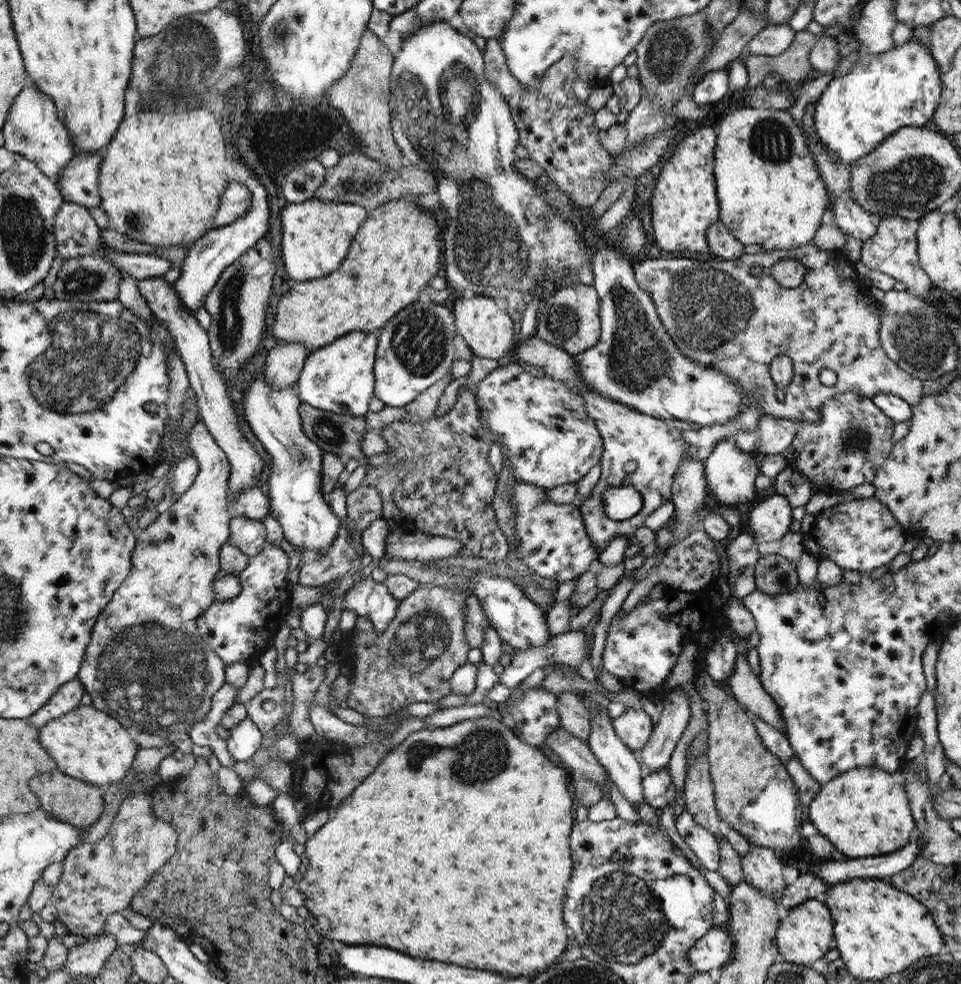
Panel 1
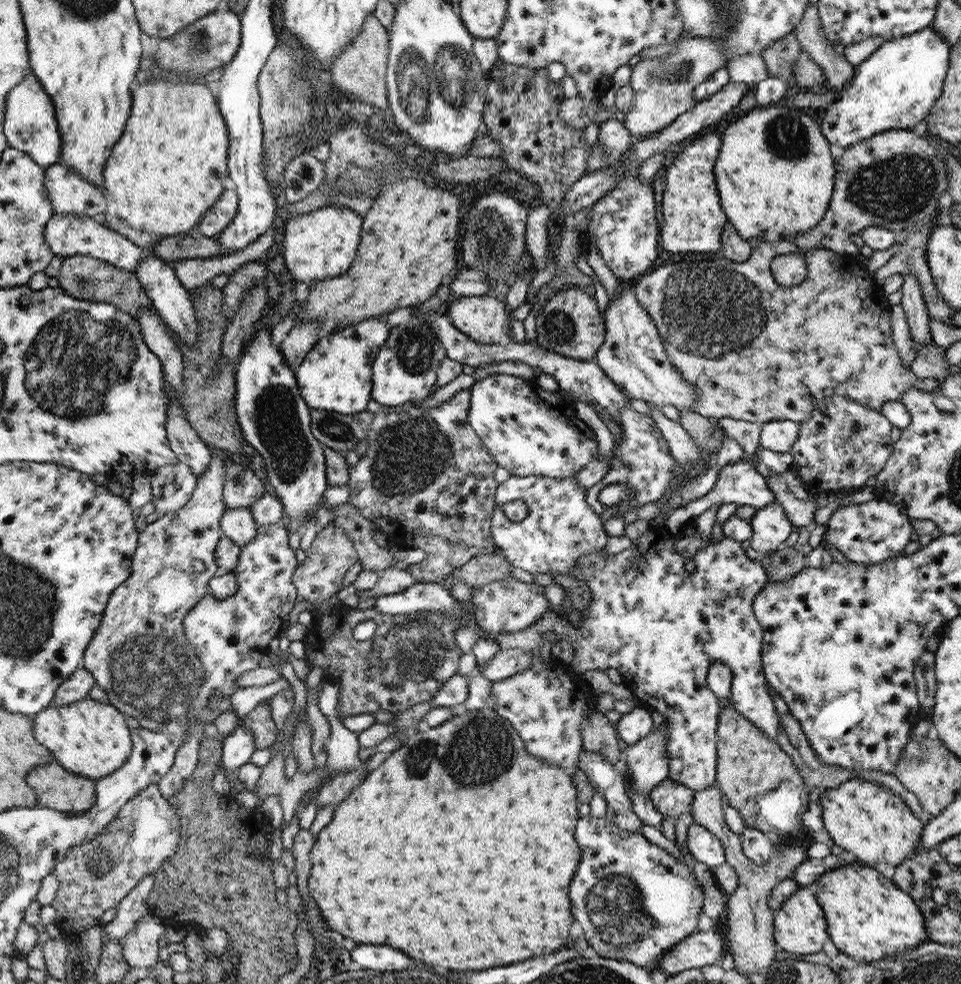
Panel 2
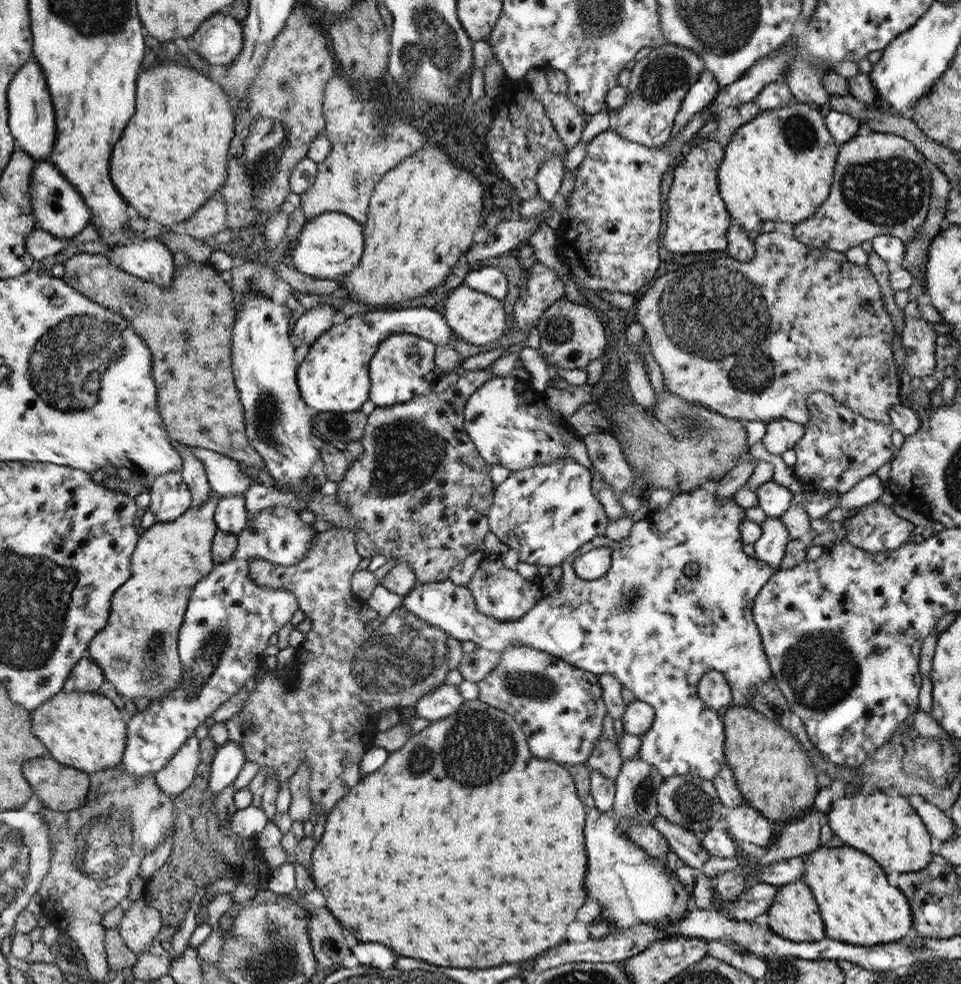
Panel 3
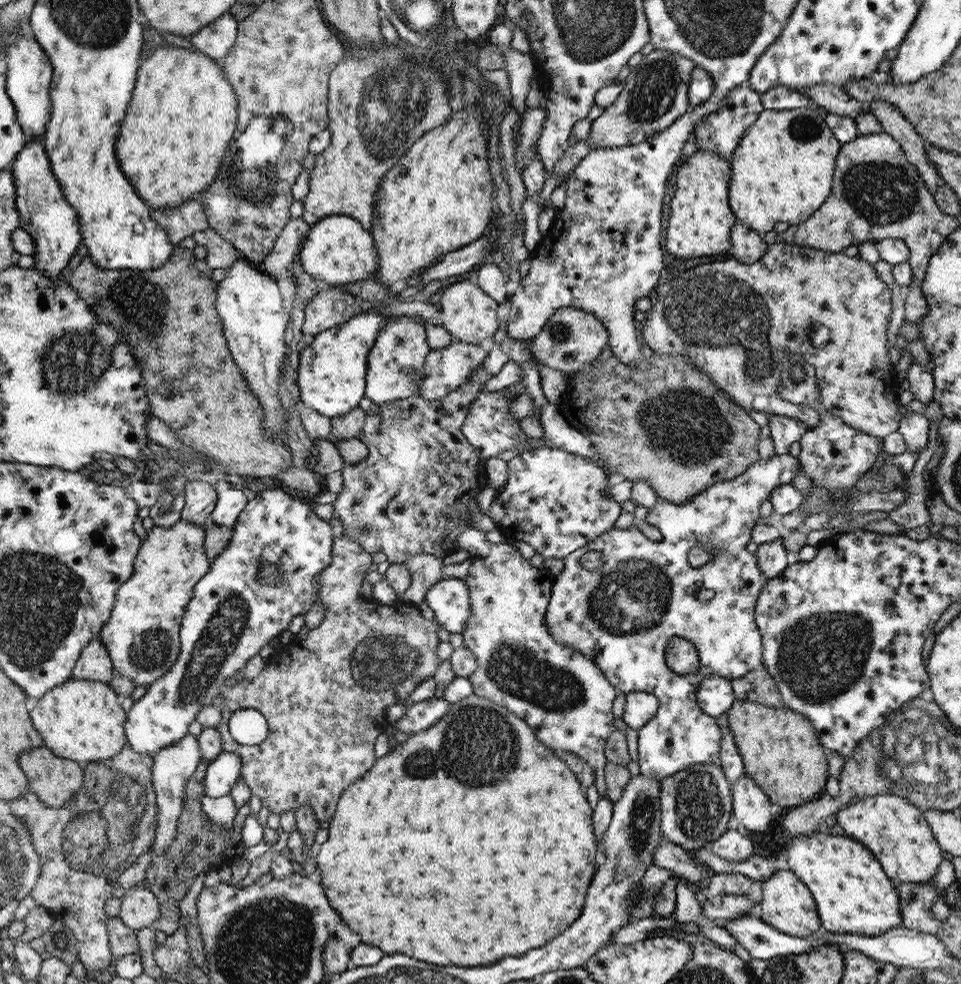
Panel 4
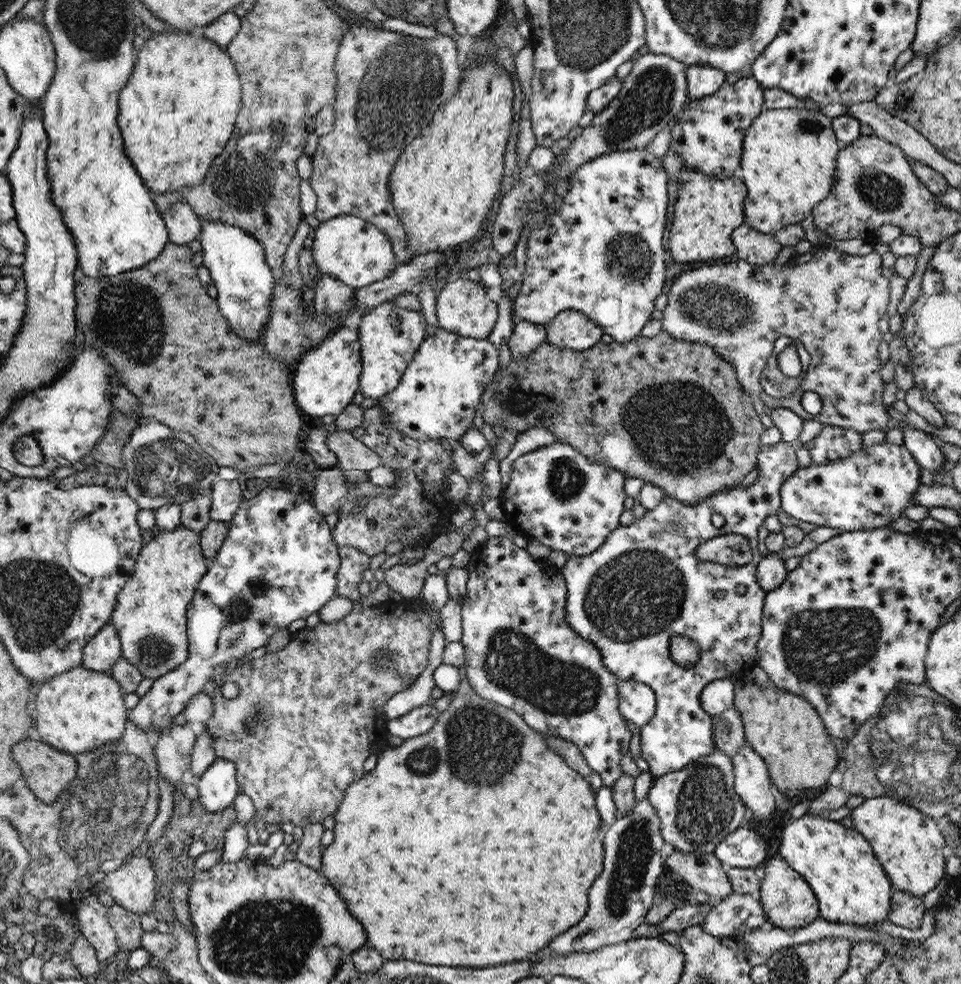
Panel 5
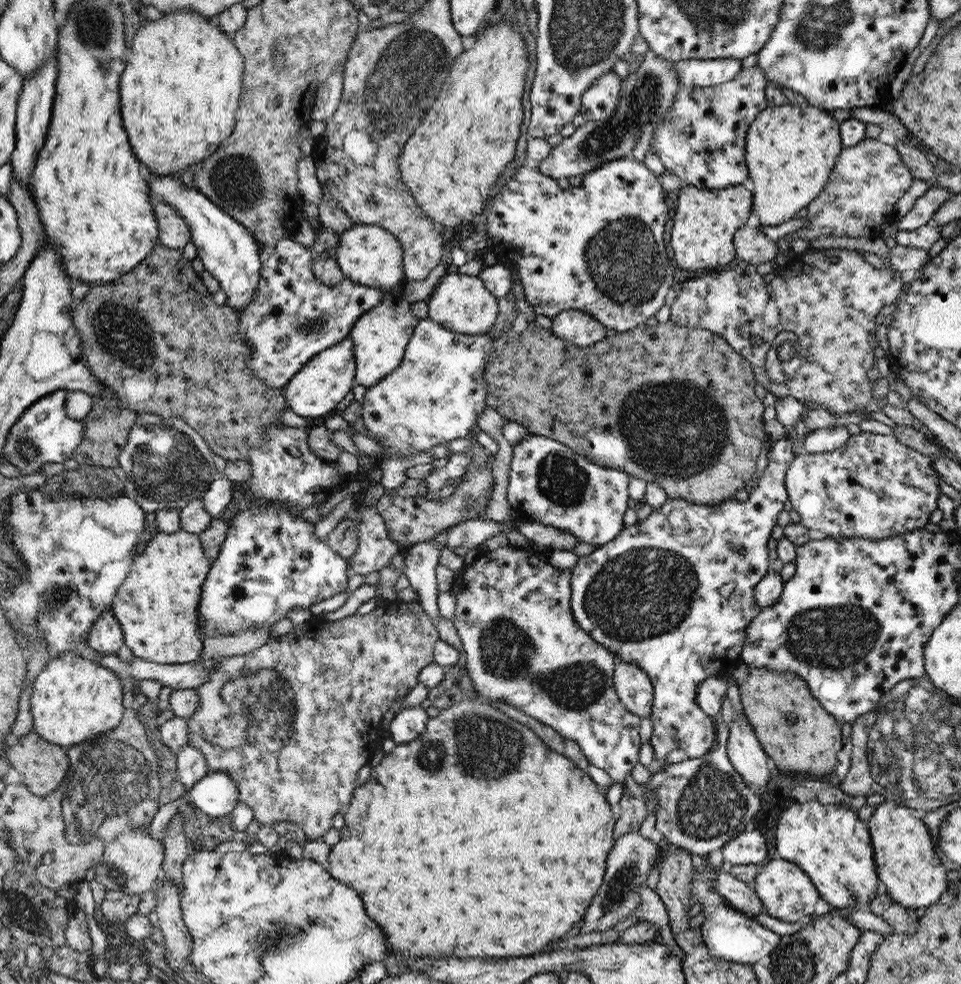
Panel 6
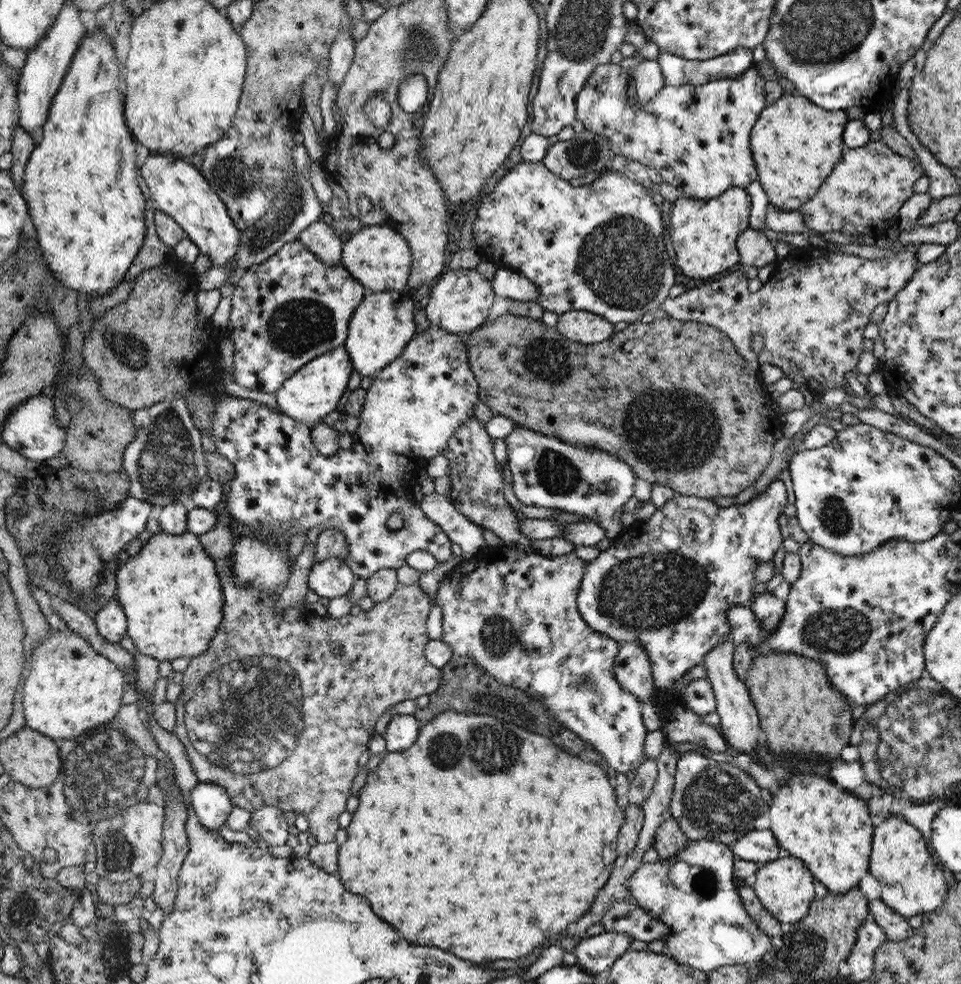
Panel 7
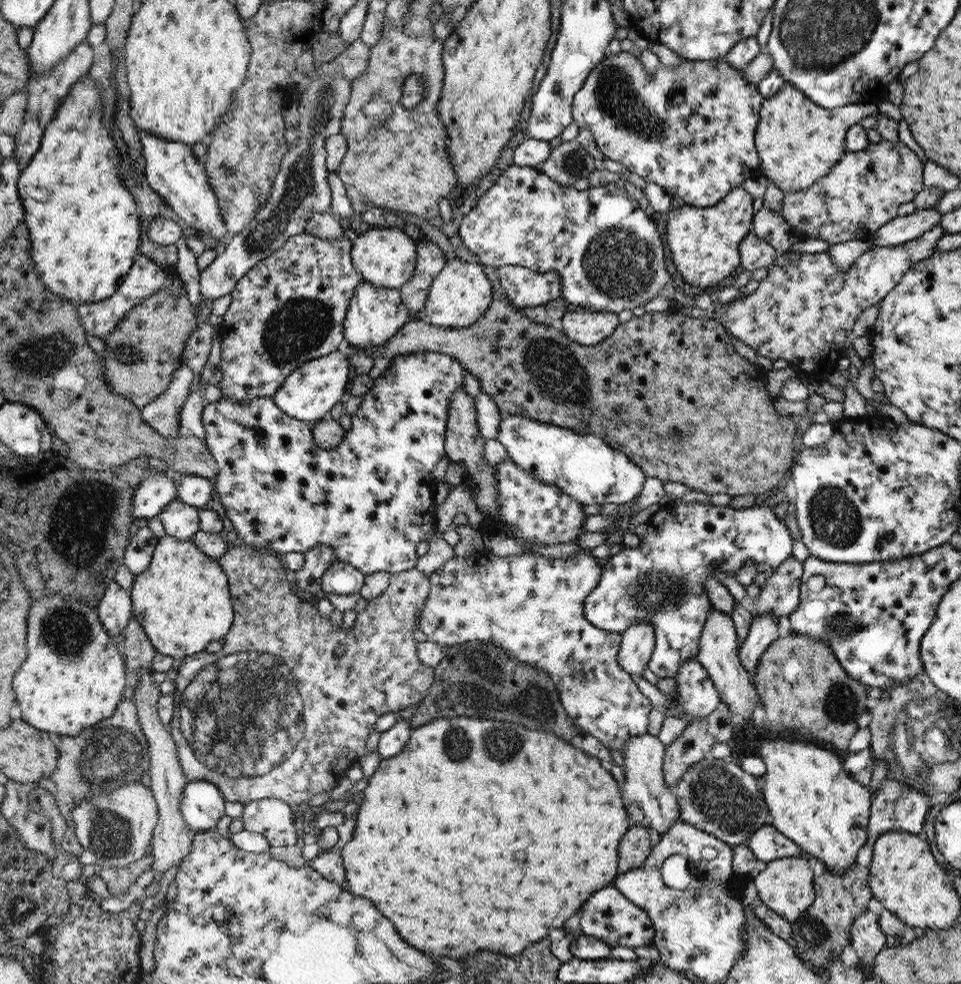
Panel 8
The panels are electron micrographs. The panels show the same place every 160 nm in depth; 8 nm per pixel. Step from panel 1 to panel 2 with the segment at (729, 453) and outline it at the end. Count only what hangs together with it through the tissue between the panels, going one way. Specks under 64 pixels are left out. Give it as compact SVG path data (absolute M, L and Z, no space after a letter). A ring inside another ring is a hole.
M740 459L736 463L726 464L718 474L718 480L705 496L694 499L684 506L678 507L671 511L668 520L666 521L665 528L669 529L672 533L681 533L682 529L689 523L693 522L704 514L708 509L713 508L715 504L736 503L739 506L753 506L756 509L764 508L776 502L773 491L769 489L767 482L767 472L749 460Z

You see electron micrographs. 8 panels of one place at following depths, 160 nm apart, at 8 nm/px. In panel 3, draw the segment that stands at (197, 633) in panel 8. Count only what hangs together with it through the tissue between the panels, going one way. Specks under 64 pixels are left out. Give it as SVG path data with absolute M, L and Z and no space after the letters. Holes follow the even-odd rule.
M212 491L210 496L199 505L191 505L176 520L154 523L142 533L142 542L137 542L138 554L134 554L134 578L126 581L126 586L114 595L114 614L109 614L108 624L89 645L89 657L102 669L106 681L112 684L122 698L148 698L158 701L174 691L185 666L178 650L178 637L185 622L186 606L194 585L200 582L214 568L212 562L212 538L220 529L215 522L215 513L221 495Z

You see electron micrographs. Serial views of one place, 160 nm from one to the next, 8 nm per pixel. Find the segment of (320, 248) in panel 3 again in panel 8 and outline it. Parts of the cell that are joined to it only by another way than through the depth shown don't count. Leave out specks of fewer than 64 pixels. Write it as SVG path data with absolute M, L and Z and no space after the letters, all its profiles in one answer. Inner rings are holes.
M361 228L358 238L353 241L353 264L361 279L372 286L399 289L413 278L416 266L416 244L398 228Z

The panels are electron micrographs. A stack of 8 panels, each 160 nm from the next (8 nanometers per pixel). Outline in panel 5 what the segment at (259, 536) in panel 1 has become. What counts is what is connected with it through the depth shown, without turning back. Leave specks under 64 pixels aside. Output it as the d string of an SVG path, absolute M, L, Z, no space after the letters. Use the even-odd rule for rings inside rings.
M217 479L213 483L209 517L211 520L227 523L233 520L235 513L241 508L242 490L238 480L224 481Z

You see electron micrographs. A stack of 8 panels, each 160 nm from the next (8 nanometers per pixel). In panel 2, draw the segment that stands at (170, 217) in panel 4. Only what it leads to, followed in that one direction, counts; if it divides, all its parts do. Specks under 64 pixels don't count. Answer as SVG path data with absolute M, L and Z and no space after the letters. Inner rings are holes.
M231 188L222 194L222 199L218 200L210 211L202 218L202 221L197 226L198 232L203 236L216 238L228 226L238 213L239 199L237 192Z

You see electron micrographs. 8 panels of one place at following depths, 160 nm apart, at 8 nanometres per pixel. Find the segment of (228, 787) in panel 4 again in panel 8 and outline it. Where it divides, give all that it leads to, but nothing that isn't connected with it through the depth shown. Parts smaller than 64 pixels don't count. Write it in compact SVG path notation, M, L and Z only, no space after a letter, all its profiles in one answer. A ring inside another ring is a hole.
M188 781L181 794L180 810L187 828L194 833L213 831L225 816L226 800L211 782Z

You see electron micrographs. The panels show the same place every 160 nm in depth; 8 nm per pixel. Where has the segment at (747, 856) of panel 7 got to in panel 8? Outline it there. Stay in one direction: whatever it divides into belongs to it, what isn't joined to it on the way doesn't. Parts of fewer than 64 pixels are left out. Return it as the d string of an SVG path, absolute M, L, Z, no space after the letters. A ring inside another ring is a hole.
M762 826L744 844L750 848L761 865L779 858L792 857L803 851L796 842L774 826Z

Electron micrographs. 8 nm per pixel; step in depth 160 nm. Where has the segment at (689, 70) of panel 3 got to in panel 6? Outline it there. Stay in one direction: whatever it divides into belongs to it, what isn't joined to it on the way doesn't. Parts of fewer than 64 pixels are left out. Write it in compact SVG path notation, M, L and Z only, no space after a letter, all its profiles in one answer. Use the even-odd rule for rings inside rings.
M650 50L643 57L634 74L626 77L617 109L607 119L586 122L571 136L564 138L560 144L552 148L550 154L539 164L538 169L542 175L557 181L559 178L590 173L607 162L630 154L636 146L638 131L643 131L649 122L658 124L663 121L665 114L673 108L682 82L675 71L674 62L663 59ZM636 80L640 80L638 88Z

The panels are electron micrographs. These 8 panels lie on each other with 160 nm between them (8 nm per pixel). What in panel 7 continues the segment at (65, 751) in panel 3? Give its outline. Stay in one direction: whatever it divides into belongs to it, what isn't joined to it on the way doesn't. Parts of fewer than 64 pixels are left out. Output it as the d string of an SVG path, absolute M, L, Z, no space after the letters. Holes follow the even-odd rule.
M67 624L61 630L49 628L48 638L41 640L39 644L32 644L34 653L30 662L30 674L24 684L24 714L26 714L26 726L32 730L38 730L46 734L48 738L54 738L54 742L76 738L89 729L112 721L117 717L122 696L126 690L127 679L120 670L108 658L98 654L85 638L78 636Z

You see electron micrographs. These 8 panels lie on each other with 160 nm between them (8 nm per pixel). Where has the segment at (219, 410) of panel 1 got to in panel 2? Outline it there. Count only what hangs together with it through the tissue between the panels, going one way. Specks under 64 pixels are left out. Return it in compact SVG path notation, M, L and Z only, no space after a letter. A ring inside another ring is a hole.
M148 253L147 256L138 263L138 269L134 272L137 279L140 280L141 286L144 287L145 293L148 294L153 308L163 318L163 322L174 330L178 339L192 347L198 341L199 322L196 317L195 306L193 305L190 292L182 286L174 273L173 264L168 264L162 259L158 259L156 254Z

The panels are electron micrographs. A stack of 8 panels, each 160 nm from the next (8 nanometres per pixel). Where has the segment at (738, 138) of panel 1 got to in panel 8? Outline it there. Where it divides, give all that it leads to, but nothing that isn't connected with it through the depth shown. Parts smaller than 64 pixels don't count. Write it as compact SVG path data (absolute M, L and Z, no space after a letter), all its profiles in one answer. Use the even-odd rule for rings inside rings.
M786 82L772 96L762 100L760 124L757 130L758 154L761 154L762 176L771 178L784 192L806 190L826 177L844 156L844 136L862 118L874 116L877 105L848 104L830 109L818 106L801 90Z

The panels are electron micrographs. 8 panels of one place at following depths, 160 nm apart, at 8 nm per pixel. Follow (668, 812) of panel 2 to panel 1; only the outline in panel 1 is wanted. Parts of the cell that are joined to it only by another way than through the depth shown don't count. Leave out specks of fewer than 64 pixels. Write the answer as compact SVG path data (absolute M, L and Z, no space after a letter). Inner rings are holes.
M666 768L658 772L644 773L642 786L644 800L655 809L663 810L676 795L676 787Z

